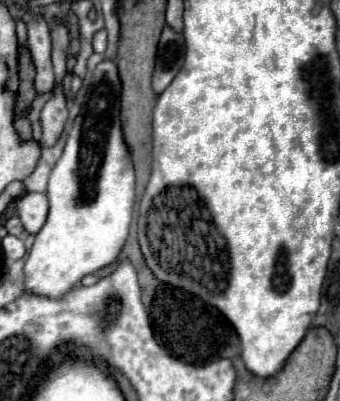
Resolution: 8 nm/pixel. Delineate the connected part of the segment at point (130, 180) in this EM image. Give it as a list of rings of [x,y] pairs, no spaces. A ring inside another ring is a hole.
[[[102,60],[92,74],[92,84],[82,104],[82,110],[68,132],[64,152],[56,162],[48,180],[48,200],[50,200],[48,220],[36,234],[36,242],[24,266],[26,290],[32,294],[42,294],[48,298],[64,296],[86,274],[94,274],[96,270],[112,264],[128,238],[134,206],[134,164],[122,134],[120,98],[122,98],[122,82],[118,76],[116,62]]]

